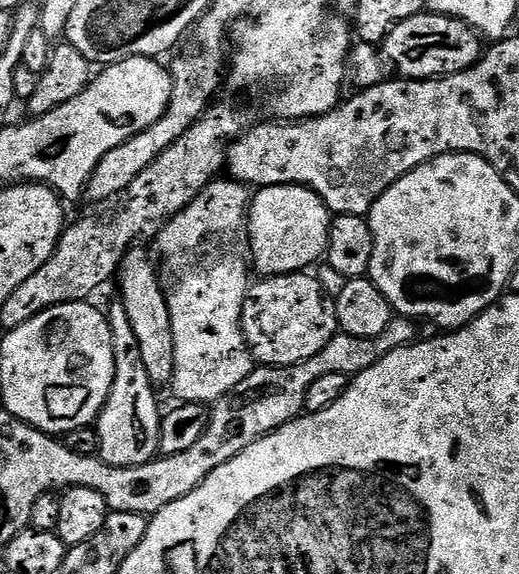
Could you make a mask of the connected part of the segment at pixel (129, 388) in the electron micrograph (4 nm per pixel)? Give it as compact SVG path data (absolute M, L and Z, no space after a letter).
M119 302L107 308L111 326L111 338L115 350L115 378L111 394L95 421L98 434L98 453L103 462L116 468L134 468L149 463L158 455L159 434L163 408L157 405L155 386L147 378L143 358L139 354L139 342L135 342L135 330L131 330L131 318Z

